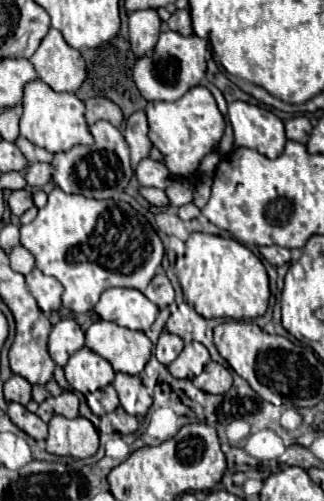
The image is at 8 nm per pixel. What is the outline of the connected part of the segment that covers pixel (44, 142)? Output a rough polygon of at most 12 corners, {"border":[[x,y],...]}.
{"border":[[23,88],[21,136],[49,152],[93,144],[85,104]]}

